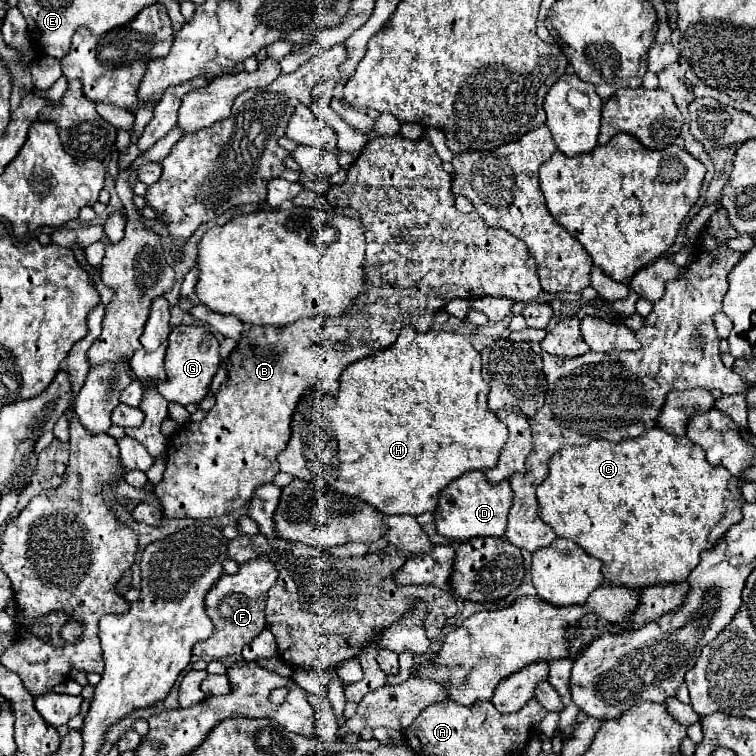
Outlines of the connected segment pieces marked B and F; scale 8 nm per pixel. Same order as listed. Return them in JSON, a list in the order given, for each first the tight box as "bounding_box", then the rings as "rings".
[{"bounding_box":[155,136,541,520],"rings":[[[379,136],[375,140],[371,140],[361,156],[355,160],[355,164],[349,168],[347,172],[347,180],[343,184],[337,184],[337,186],[331,186],[329,192],[327,192],[327,200],[331,206],[351,206],[359,212],[359,218],[365,226],[365,236],[367,236],[367,258],[365,258],[365,274],[367,274],[367,290],[355,300],[355,306],[351,306],[347,310],[345,316],[341,318],[323,318],[323,316],[317,316],[317,318],[307,318],[307,320],[301,320],[301,322],[295,322],[287,328],[277,328],[277,326],[245,326],[243,332],[241,332],[241,338],[237,340],[237,346],[233,348],[233,352],[227,356],[227,382],[219,386],[217,394],[215,394],[215,406],[207,412],[207,416],[201,420],[201,422],[189,422],[189,424],[183,424],[179,428],[179,432],[167,442],[167,470],[163,474],[163,480],[161,484],[155,488],[155,496],[159,498],[161,502],[161,508],[163,508],[163,514],[167,518],[195,518],[195,520],[205,520],[205,518],[219,518],[219,516],[225,516],[225,514],[231,514],[235,510],[239,510],[241,506],[245,506],[249,502],[249,498],[253,496],[255,488],[261,486],[261,484],[269,484],[275,474],[279,472],[279,464],[277,464],[277,454],[281,450],[285,450],[289,438],[291,438],[291,418],[295,414],[295,408],[299,404],[299,400],[303,396],[307,396],[311,390],[319,390],[321,394],[337,394],[339,390],[339,376],[341,372],[365,358],[365,356],[371,356],[379,350],[385,350],[389,348],[397,336],[399,336],[399,330],[403,326],[413,326],[417,332],[429,332],[431,330],[431,324],[433,324],[433,316],[435,312],[443,310],[451,300],[455,298],[465,298],[465,300],[473,300],[473,298],[481,298],[481,296],[505,296],[505,298],[511,298],[515,302],[529,302],[529,300],[535,300],[541,292],[541,286],[539,286],[539,278],[537,278],[537,268],[535,268],[535,260],[531,258],[525,242],[521,242],[519,238],[511,236],[509,232],[505,230],[495,230],[495,228],[489,228],[479,214],[463,214],[455,208],[455,200],[451,196],[451,176],[443,170],[441,166],[441,158],[437,156],[435,148],[427,142],[427,140],[407,140],[403,136]]]},{"bounding_box":[193,554,279,658],"rings":[[[265,554],[239,564],[237,574],[223,574],[223,578],[217,580],[217,586],[213,586],[205,598],[205,610],[213,622],[213,636],[203,642],[203,646],[195,646],[193,654],[211,658],[241,654],[243,646],[247,646],[265,628],[265,600],[277,578],[279,572],[275,564],[265,558]]]}]

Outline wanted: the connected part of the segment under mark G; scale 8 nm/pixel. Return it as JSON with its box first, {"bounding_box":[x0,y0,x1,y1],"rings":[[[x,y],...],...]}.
{"bounding_box":[157,326,219,406],"rings":[[[177,326],[169,334],[169,346],[165,356],[167,380],[161,382],[157,390],[167,402],[177,402],[181,406],[201,402],[209,394],[211,380],[217,374],[219,366],[219,342],[205,326]]]}

